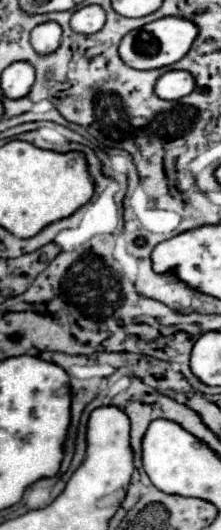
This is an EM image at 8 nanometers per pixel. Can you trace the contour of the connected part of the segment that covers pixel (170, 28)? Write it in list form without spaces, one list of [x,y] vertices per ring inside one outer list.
[[[162,17],[154,23],[144,25],[142,29],[136,29],[136,31],[128,33],[122,39],[118,53],[120,53],[120,59],[132,69],[168,67],[168,65],[174,65],[176,61],[180,61],[188,53],[196,35],[198,35],[198,27],[192,21],[180,19],[180,17]]]

